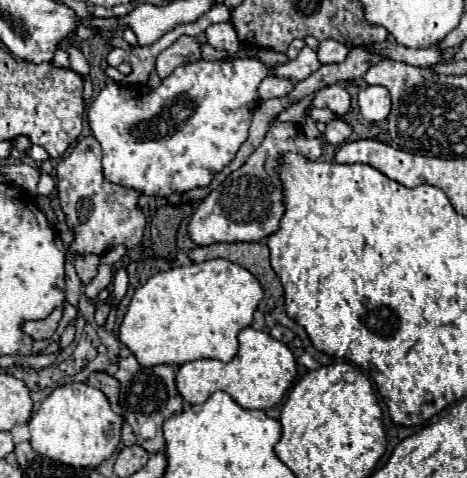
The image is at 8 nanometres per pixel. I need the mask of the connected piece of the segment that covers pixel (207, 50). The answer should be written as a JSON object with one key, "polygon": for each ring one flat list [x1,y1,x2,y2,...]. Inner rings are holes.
{"polygon":[[201,43,201,57,205,59,205,61,221,61,221,59,225,59,227,57,227,53,225,51,217,51,217,49,213,49,209,43]]}

